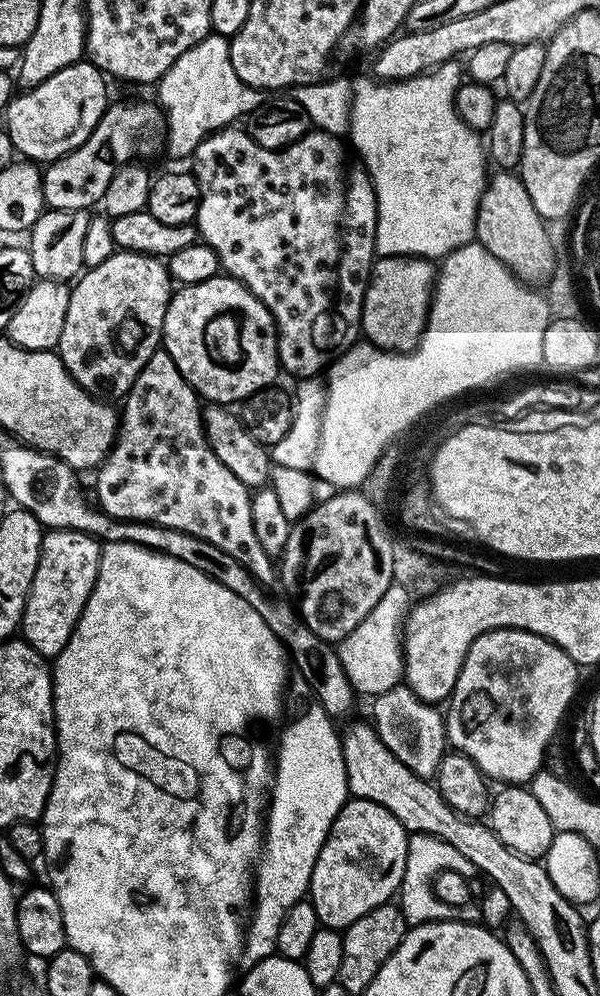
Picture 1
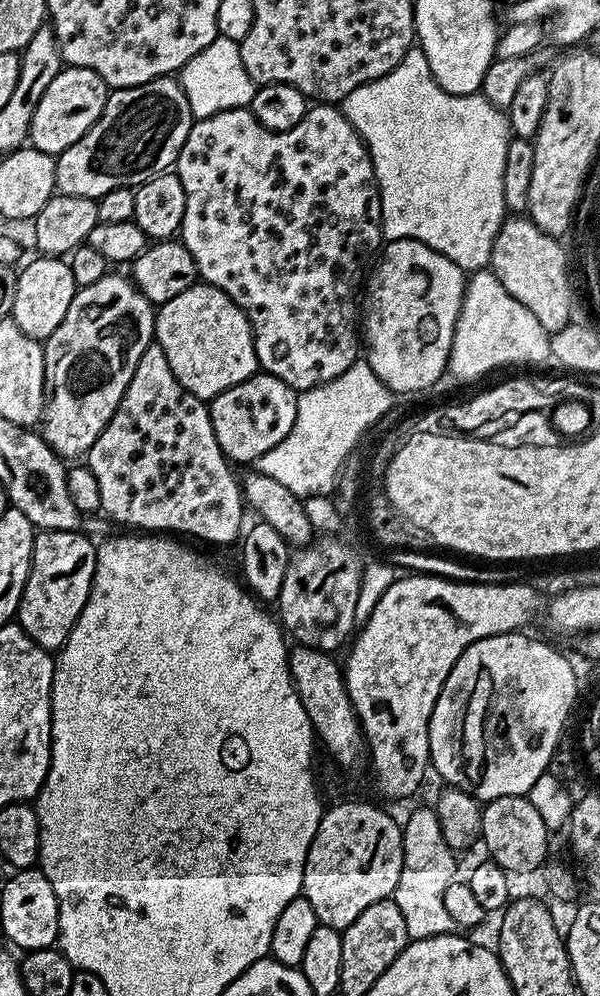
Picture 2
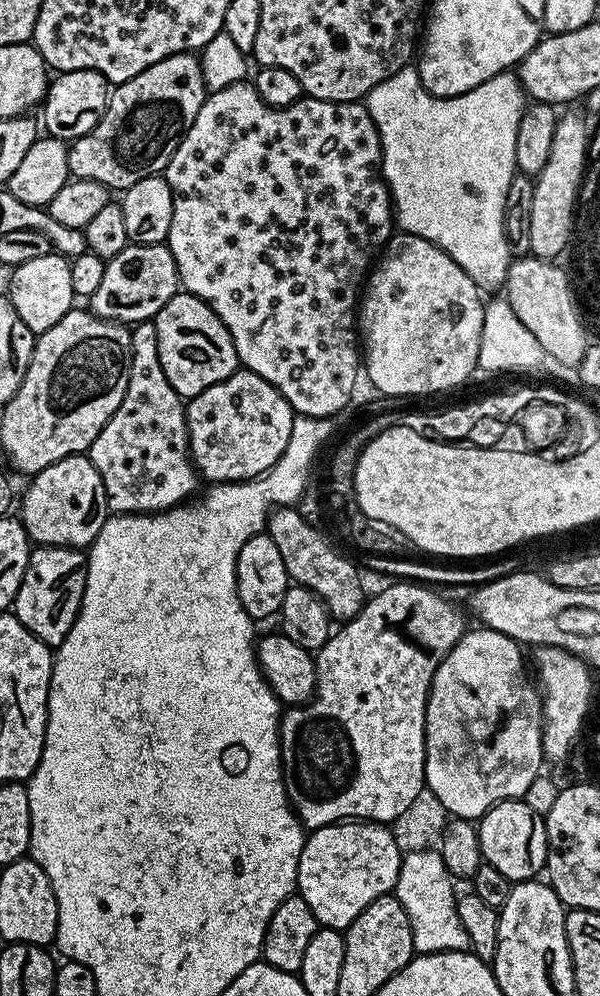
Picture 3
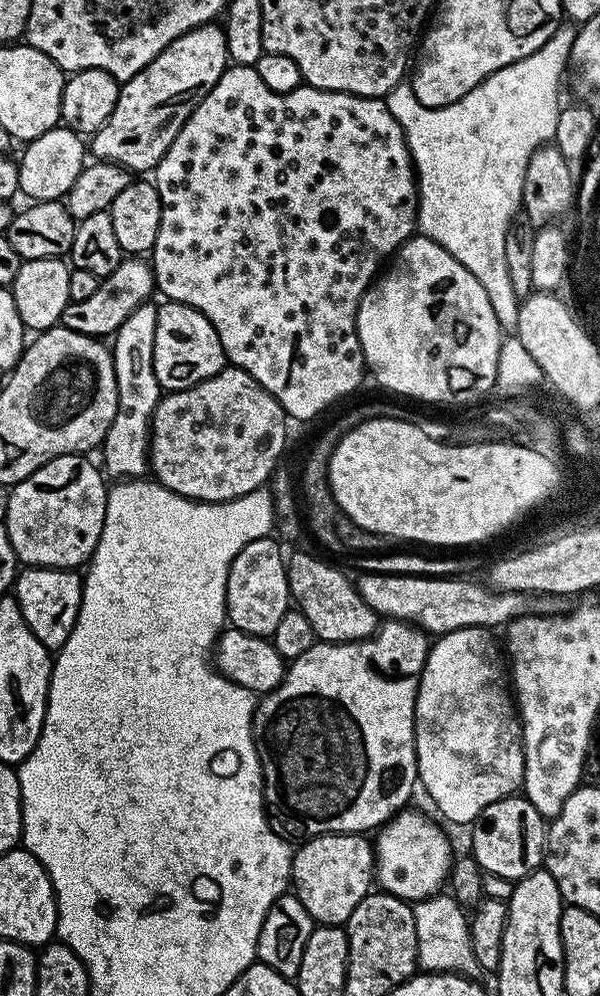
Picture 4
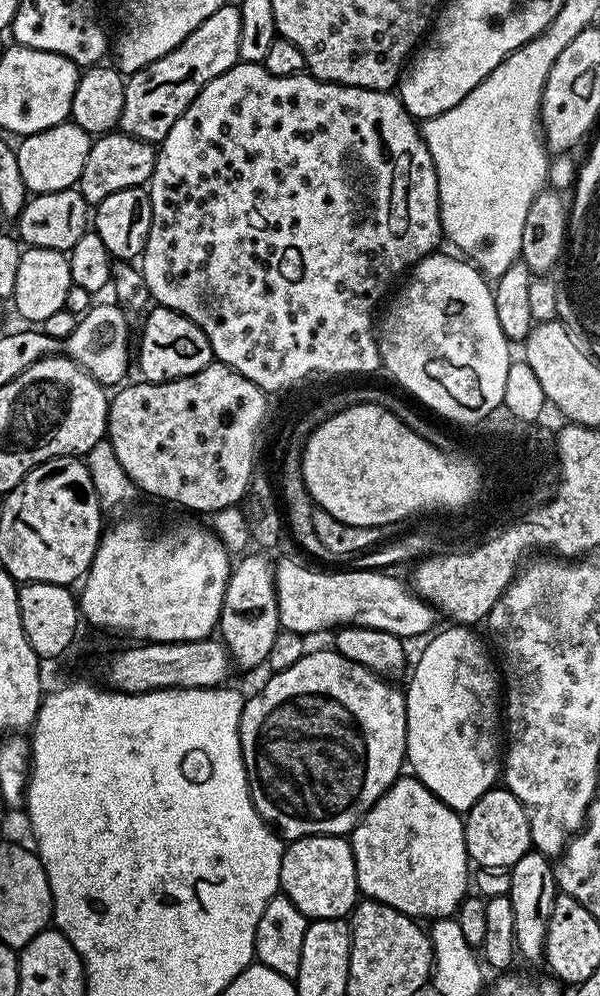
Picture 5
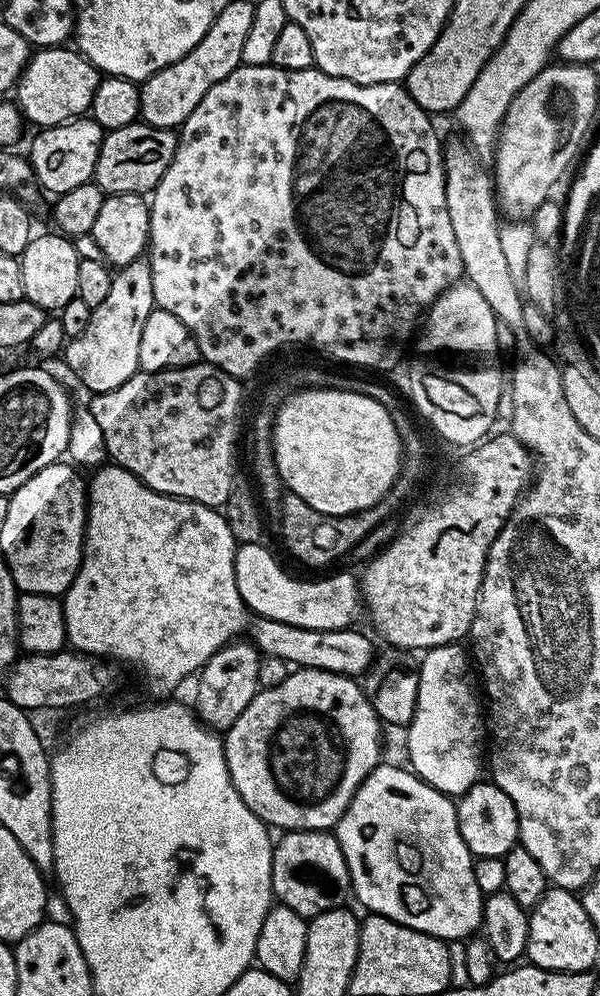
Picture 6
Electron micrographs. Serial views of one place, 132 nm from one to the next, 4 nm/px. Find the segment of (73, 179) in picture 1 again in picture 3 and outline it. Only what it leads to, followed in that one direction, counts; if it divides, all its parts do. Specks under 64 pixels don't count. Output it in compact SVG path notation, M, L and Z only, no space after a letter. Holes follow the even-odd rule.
M179 52L154 62L142 74L130 78L124 84L115 85L108 97L108 105L102 118L84 136L71 141L68 150L68 171L75 179L102 182L110 190L123 190L142 182L142 178L159 176L167 168L174 150L189 126L198 118L198 110L204 105L206 87L201 57L190 52Z

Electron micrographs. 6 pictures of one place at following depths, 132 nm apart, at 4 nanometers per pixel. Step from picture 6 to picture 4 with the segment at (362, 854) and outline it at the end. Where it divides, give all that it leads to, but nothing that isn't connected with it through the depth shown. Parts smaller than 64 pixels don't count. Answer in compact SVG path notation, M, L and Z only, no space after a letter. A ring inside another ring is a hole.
M401 810L374 836L374 876L379 887L399 900L415 902L437 895L452 871L454 851L448 836L428 816Z

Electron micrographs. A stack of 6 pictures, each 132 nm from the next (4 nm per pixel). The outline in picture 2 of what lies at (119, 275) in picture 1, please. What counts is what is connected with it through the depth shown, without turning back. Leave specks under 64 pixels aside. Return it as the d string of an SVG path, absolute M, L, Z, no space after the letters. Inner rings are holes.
M109 274L98 278L98 282L90 282L90 286L77 288L74 298L70 302L70 310L66 310L66 318L62 318L62 322L58 322L58 330L54 330L54 334L50 334L42 344L44 350L44 386L47 389L42 417L42 435L45 442L61 458L83 457L94 446L94 442L98 442L98 438L102 434L102 430L106 430L110 418L114 418L114 410L118 410L118 402L122 402L122 394L126 394L126 386L130 386L130 378L134 378L134 370L138 370L138 358L142 358L142 354L146 354L146 350L154 343L156 313L157 309L140 293L139 288L132 283L127 275Z

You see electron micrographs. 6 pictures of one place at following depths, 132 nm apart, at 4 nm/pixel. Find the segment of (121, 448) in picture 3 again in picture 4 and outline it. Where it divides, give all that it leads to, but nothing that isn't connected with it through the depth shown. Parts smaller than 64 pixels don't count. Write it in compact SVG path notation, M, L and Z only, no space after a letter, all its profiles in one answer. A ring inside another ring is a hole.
M152 302L140 304L110 340L114 378L118 382L118 410L114 410L114 422L110 422L110 430L106 430L102 468L109 477L116 476L112 478L140 478L150 468L152 415L162 395L158 374L154 374L154 330L158 326L156 309L157 305Z

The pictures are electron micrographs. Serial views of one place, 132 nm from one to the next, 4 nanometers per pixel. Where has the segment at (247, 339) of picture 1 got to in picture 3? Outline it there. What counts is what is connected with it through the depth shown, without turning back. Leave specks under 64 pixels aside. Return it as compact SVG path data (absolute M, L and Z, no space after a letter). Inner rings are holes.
M183 290L177 291L154 321L158 334L158 358L162 362L162 370L166 370L166 378L170 378L170 386L178 390L178 394L191 398L202 394L214 382L222 382L230 378L238 370L238 361L234 342L230 338L230 330L210 310L206 302Z

